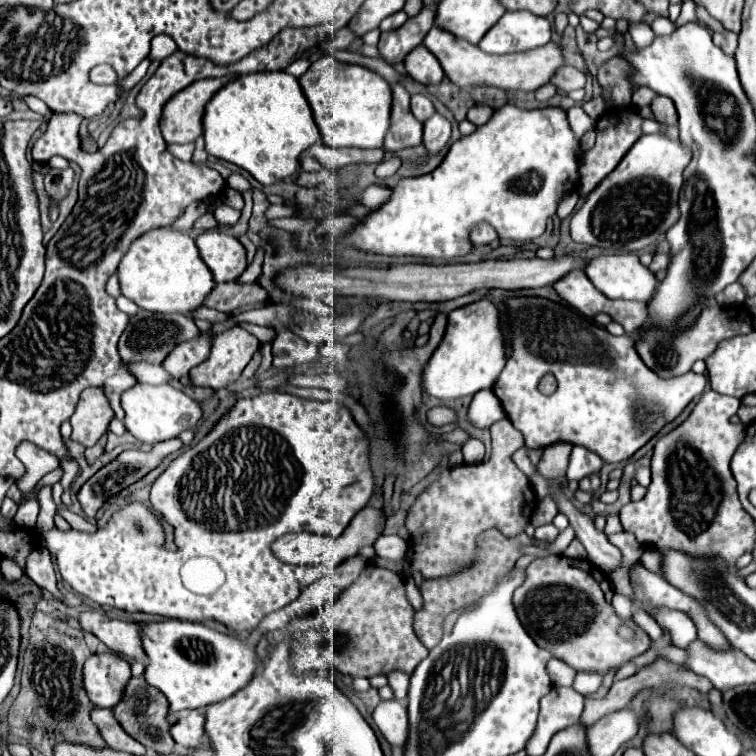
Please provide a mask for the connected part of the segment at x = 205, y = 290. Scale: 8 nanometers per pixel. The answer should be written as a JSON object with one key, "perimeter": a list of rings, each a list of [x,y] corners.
{"perimeter":[[[174,227],[152,229],[132,243],[118,267],[122,295],[132,299],[140,309],[152,313],[182,313],[188,315],[202,305],[214,289],[214,279],[206,263],[198,255],[194,239]]]}

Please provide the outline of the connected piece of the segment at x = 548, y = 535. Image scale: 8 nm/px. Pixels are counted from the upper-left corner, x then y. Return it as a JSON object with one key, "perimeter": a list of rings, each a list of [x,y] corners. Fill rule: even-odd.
{"perimeter":[[[548,523],[548,525],[542,525],[542,527],[538,527],[534,537],[536,537],[538,541],[544,541],[544,543],[552,543],[552,541],[558,537],[558,533],[560,533],[560,531],[556,531],[556,527],[554,527],[552,523]]]}

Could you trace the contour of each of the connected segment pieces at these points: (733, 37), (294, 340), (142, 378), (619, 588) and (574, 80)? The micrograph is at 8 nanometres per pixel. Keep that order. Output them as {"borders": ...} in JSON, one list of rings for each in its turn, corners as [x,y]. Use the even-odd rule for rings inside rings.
{"borders":[[[[714,31],[712,37],[714,37],[714,43],[716,43],[724,53],[734,55],[736,45],[738,45],[738,35],[736,35],[736,33],[732,33],[732,31],[722,31],[722,33]]],[[[280,331],[272,343],[274,367],[294,367],[300,363],[314,361],[318,351],[312,351],[312,345],[306,343],[292,331]]],[[[124,363],[124,365],[128,367],[128,371],[132,371],[132,375],[136,375],[138,383],[160,385],[170,379],[170,375],[164,371],[164,367],[156,365],[156,363]]],[[[622,567],[620,571],[616,571],[616,573],[612,573],[612,575],[610,575],[610,581],[612,581],[612,585],[614,585],[614,591],[616,591],[616,593],[620,593],[620,595],[624,595],[624,597],[632,599],[632,587],[630,587],[630,579],[626,577],[624,567]]],[[[564,65],[564,67],[560,67],[560,71],[556,71],[556,75],[552,77],[552,83],[560,91],[568,93],[572,89],[582,89],[584,83],[586,83],[586,77],[584,77],[582,71],[578,71],[578,69],[570,67],[570,65]]]]}

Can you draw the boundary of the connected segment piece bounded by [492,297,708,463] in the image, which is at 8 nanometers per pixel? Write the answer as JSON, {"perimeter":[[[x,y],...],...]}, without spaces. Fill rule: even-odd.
{"perimeter":[[[514,297],[506,301],[506,307],[512,323],[512,355],[508,357],[508,363],[492,391],[500,399],[506,417],[524,435],[526,447],[530,449],[544,449],[552,443],[566,441],[572,445],[584,445],[586,449],[598,453],[604,463],[626,461],[706,389],[708,379],[692,371],[672,379],[658,377],[644,365],[630,335],[614,337],[604,327],[586,319],[568,305],[540,297]],[[546,373],[552,373],[558,381],[558,389],[550,397],[538,391],[538,383]]]}

